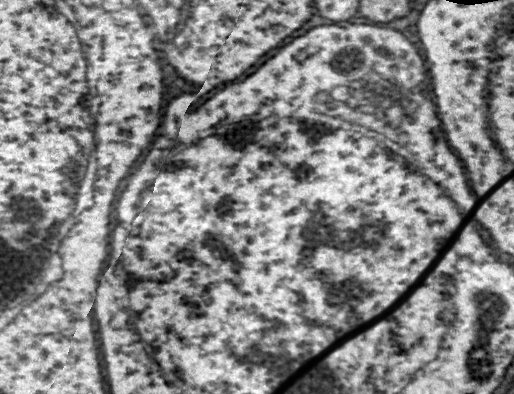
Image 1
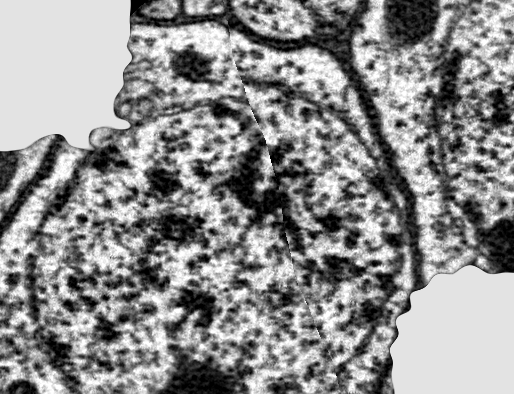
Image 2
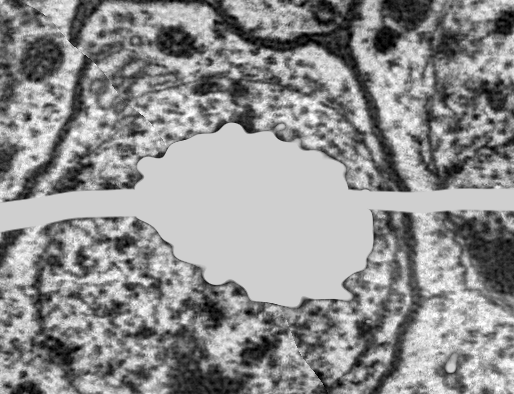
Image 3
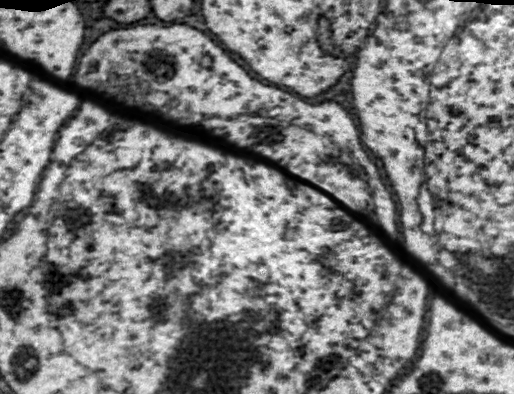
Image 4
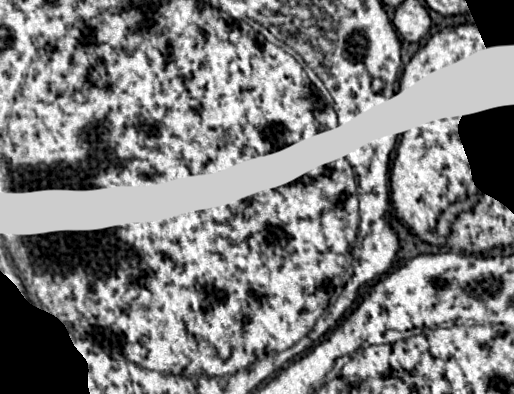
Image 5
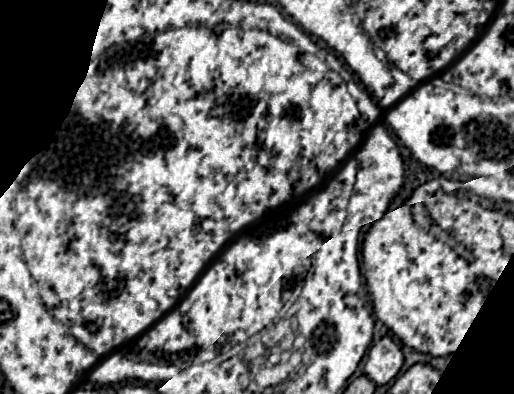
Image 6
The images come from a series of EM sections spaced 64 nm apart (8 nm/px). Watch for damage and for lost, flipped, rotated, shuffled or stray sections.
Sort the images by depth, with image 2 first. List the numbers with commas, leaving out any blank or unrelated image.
2, 3, 6, 5, 4, 1

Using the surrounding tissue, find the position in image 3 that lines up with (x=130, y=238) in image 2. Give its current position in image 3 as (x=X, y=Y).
(x=134, y=249)

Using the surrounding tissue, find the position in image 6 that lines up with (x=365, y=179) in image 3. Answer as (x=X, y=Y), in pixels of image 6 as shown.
(x=336, y=103)

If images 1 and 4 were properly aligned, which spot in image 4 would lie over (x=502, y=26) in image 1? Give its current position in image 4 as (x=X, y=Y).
(x=0, y=30)

